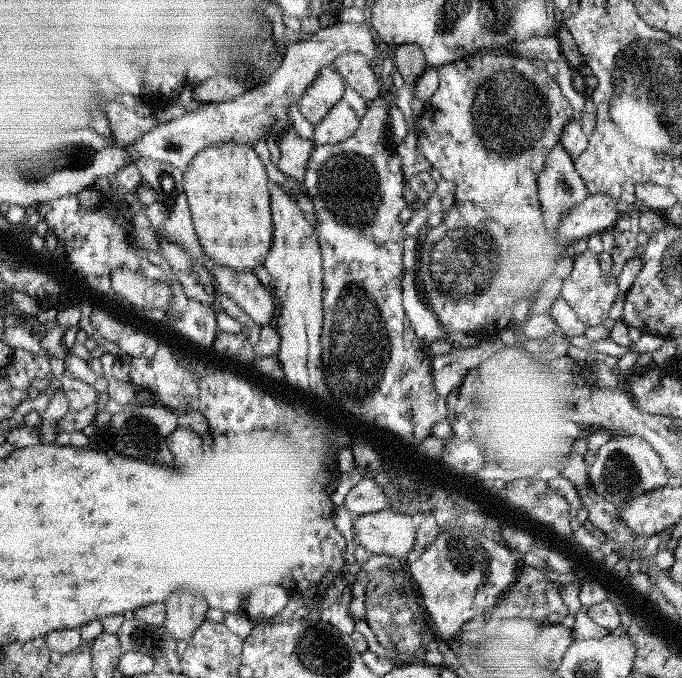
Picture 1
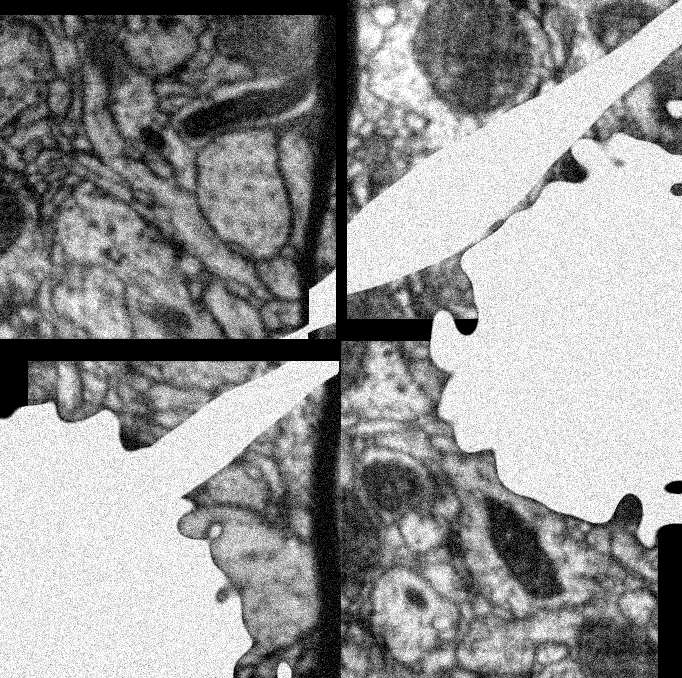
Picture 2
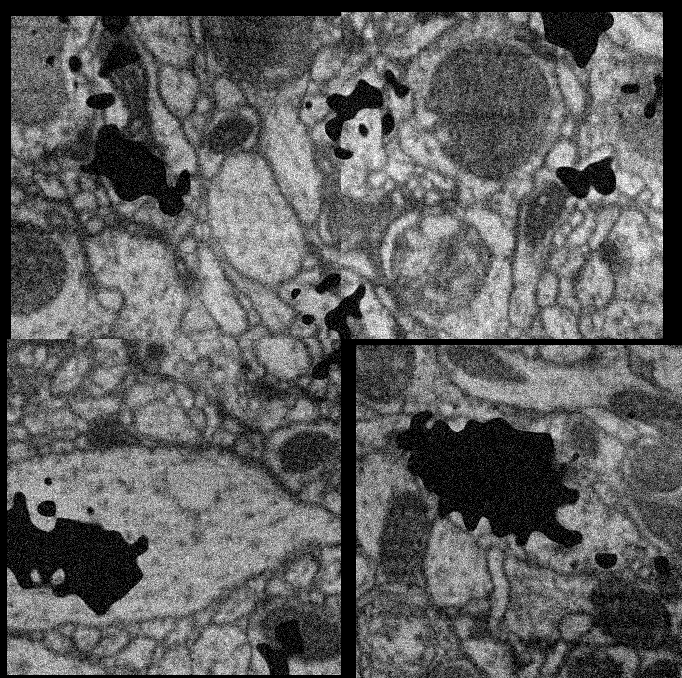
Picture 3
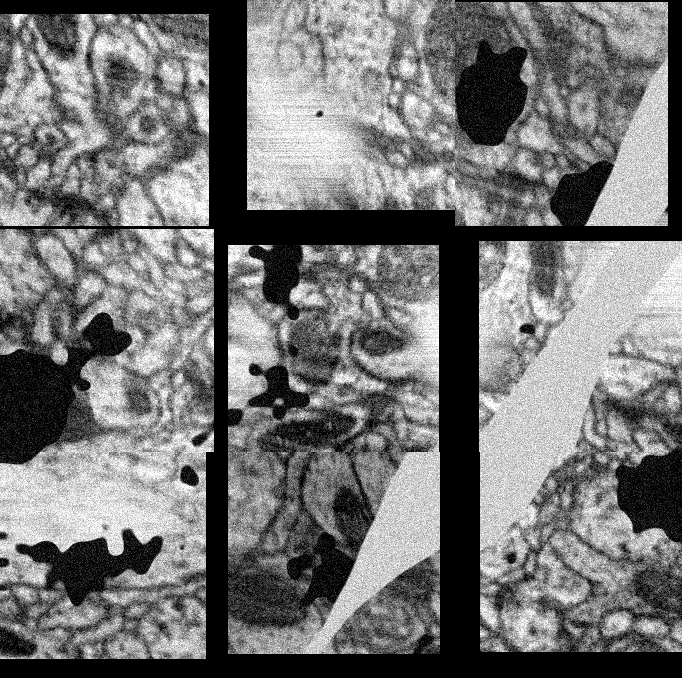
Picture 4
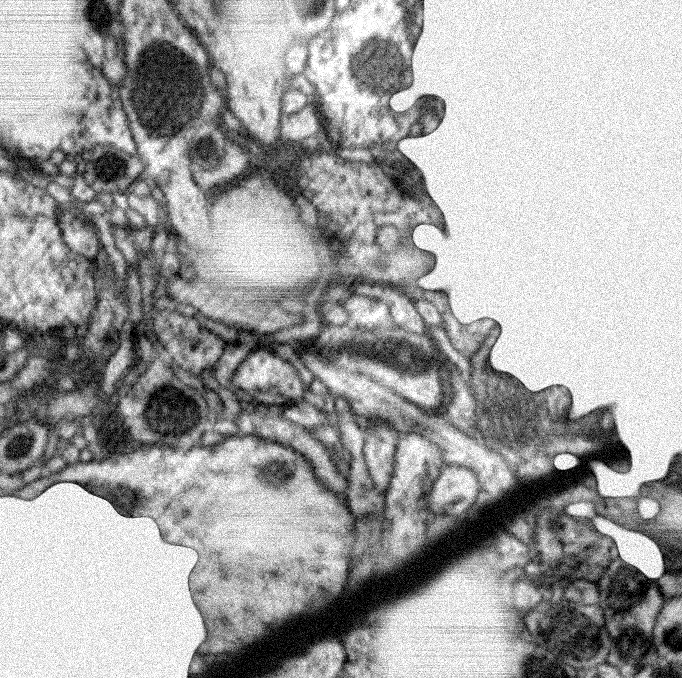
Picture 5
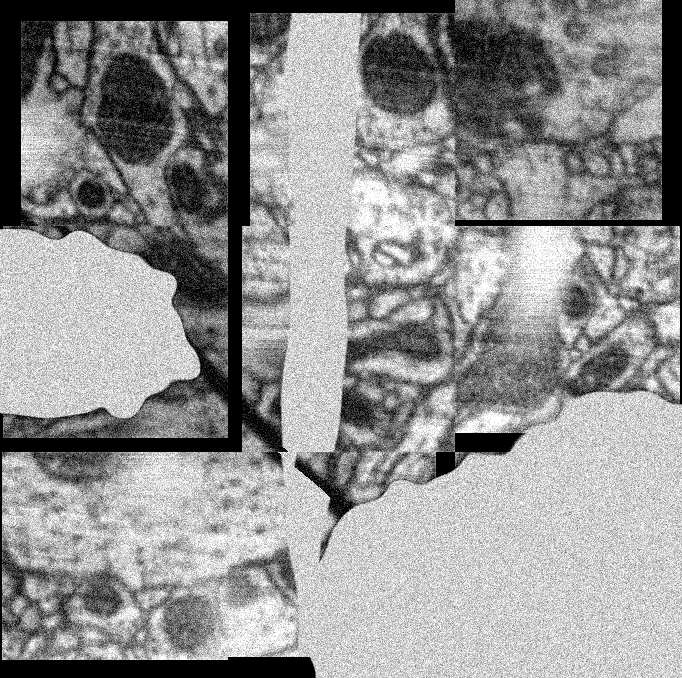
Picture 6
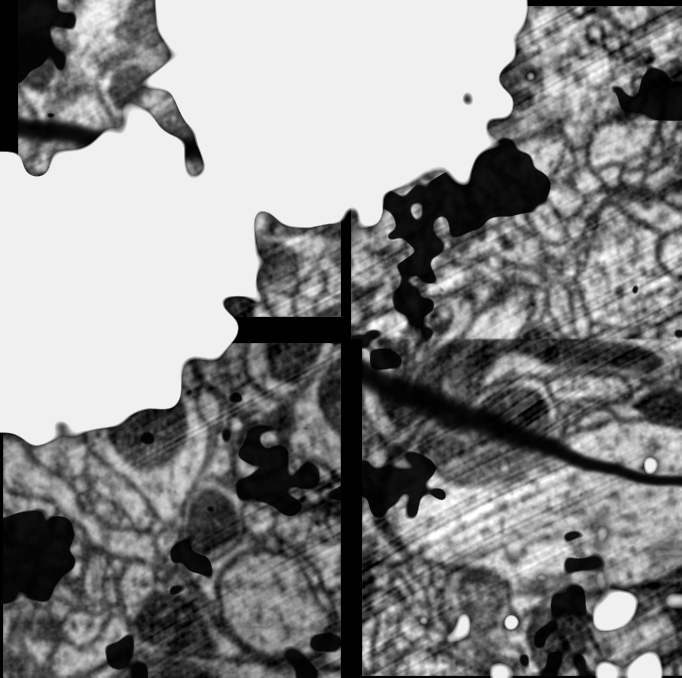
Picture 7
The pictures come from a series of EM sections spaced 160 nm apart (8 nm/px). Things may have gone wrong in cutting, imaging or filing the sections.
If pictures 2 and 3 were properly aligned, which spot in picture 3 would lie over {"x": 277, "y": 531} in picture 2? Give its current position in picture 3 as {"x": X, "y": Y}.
{"x": 208, "y": 480}

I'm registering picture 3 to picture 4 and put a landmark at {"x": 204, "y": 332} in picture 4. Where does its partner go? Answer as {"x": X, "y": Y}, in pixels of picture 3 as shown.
{"x": 246, "y": 341}

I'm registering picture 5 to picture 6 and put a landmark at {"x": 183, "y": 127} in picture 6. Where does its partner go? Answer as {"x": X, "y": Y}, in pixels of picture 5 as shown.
{"x": 215, "y": 104}

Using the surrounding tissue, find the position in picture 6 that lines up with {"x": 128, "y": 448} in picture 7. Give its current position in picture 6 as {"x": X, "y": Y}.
{"x": 113, "y": 126}

